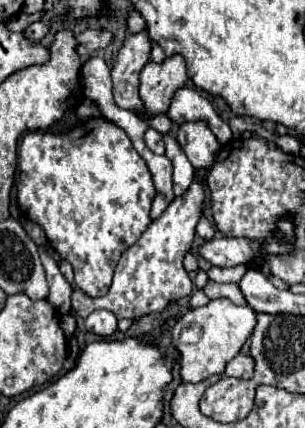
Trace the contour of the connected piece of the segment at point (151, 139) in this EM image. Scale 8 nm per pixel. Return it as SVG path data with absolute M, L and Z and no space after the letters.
M148 128L146 134L144 134L144 142L146 146L154 152L154 154L166 154L166 148L164 148L164 136L154 130L154 128Z

